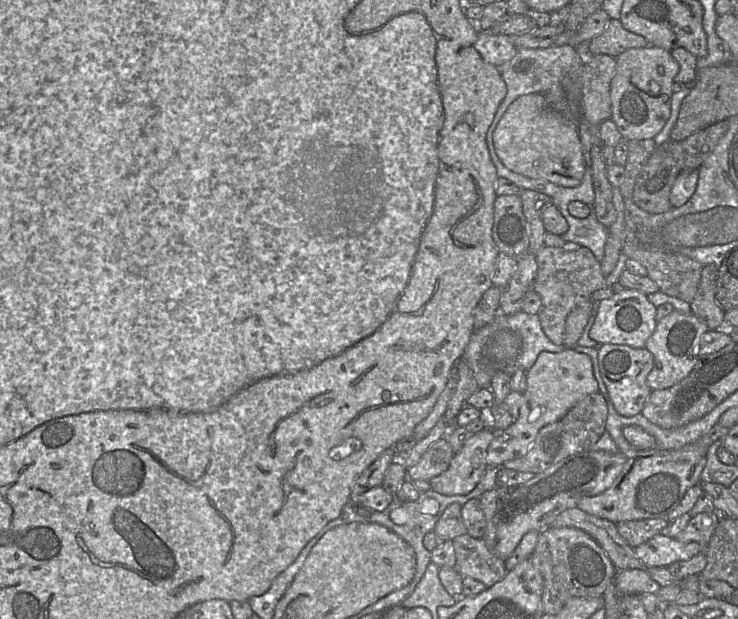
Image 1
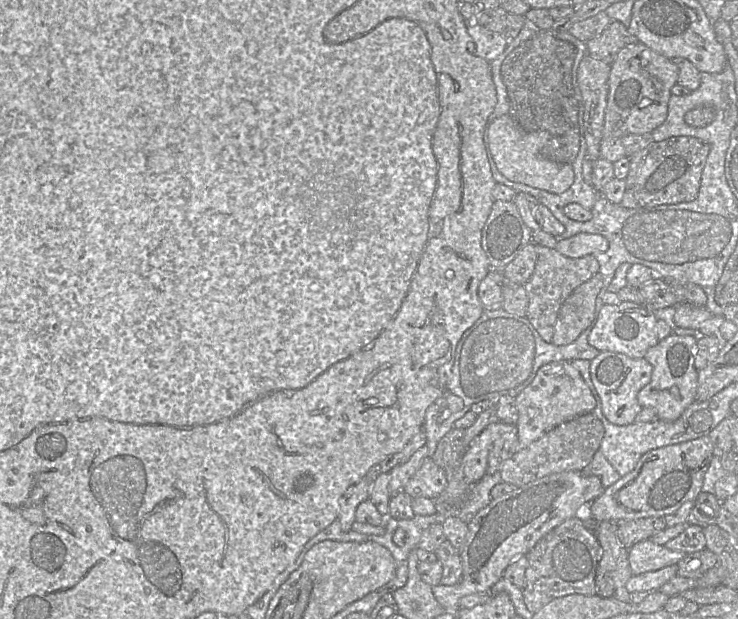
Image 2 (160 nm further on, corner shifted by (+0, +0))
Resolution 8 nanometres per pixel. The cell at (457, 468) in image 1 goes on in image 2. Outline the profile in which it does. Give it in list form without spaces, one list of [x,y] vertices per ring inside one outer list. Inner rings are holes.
[[[500,420],[489,424],[465,449],[460,466],[470,486],[487,474],[489,451],[494,441],[505,432],[505,424]]]

